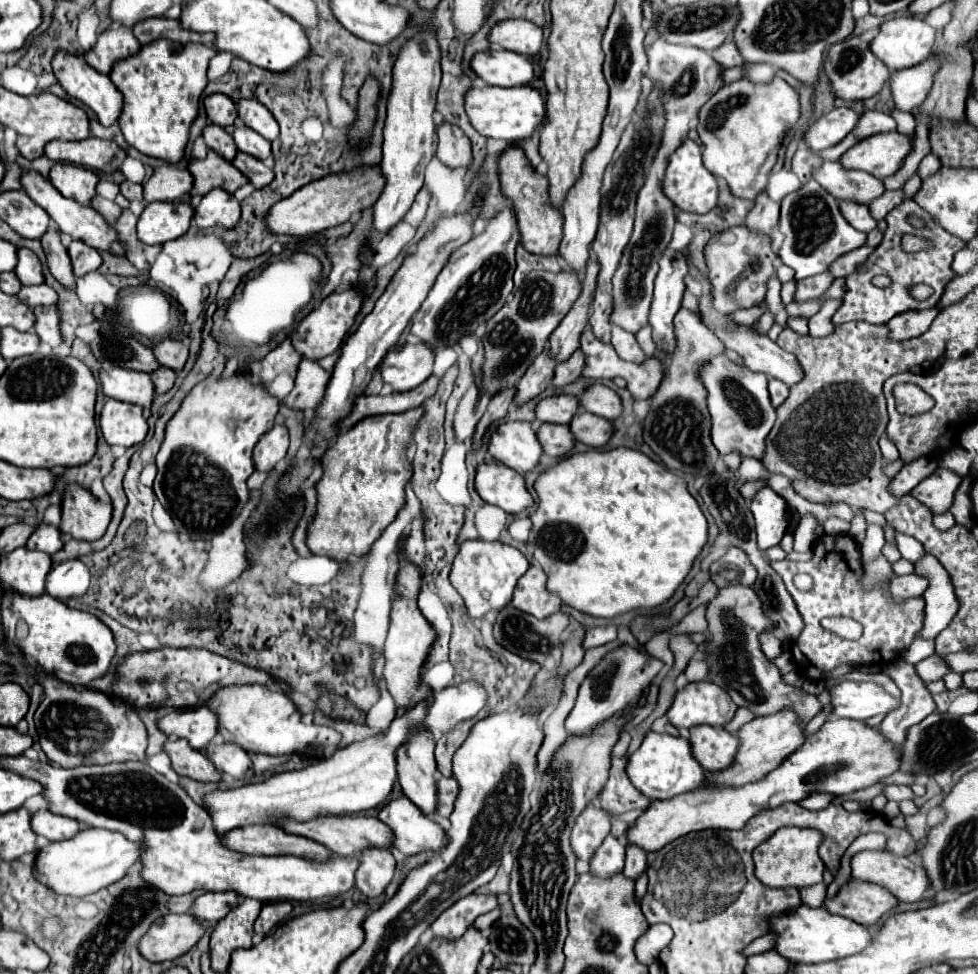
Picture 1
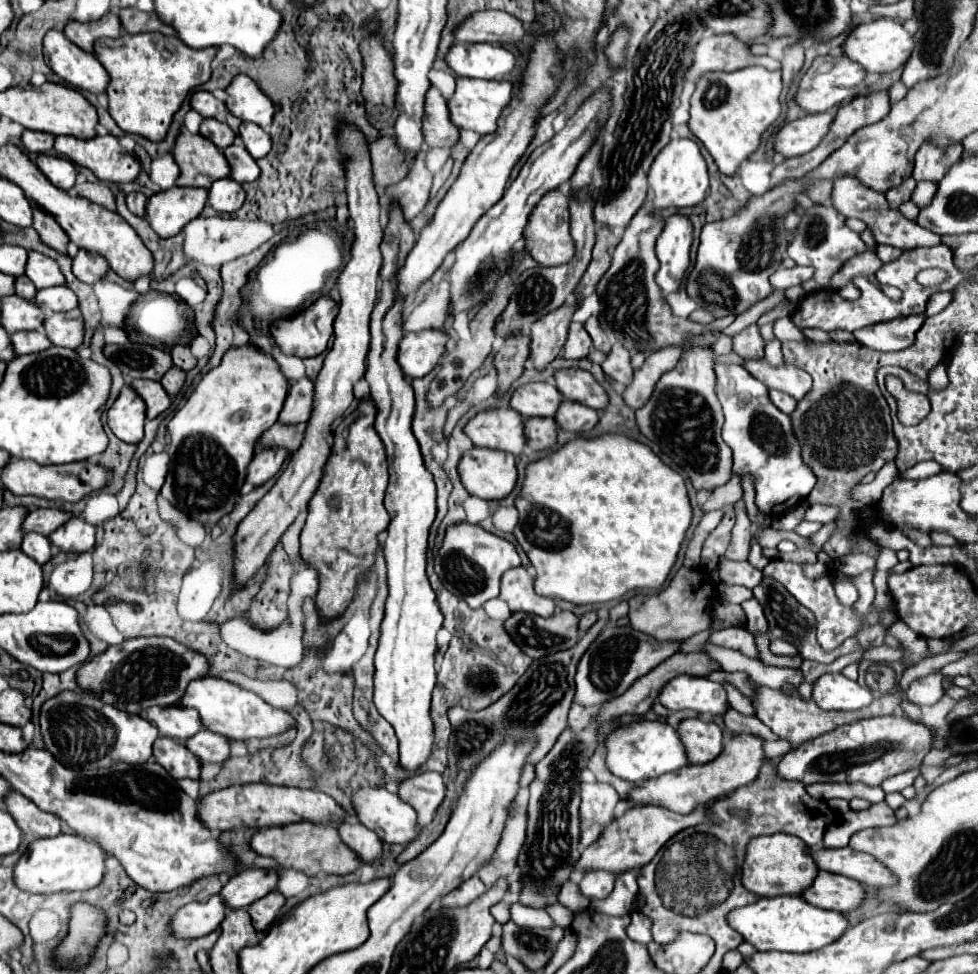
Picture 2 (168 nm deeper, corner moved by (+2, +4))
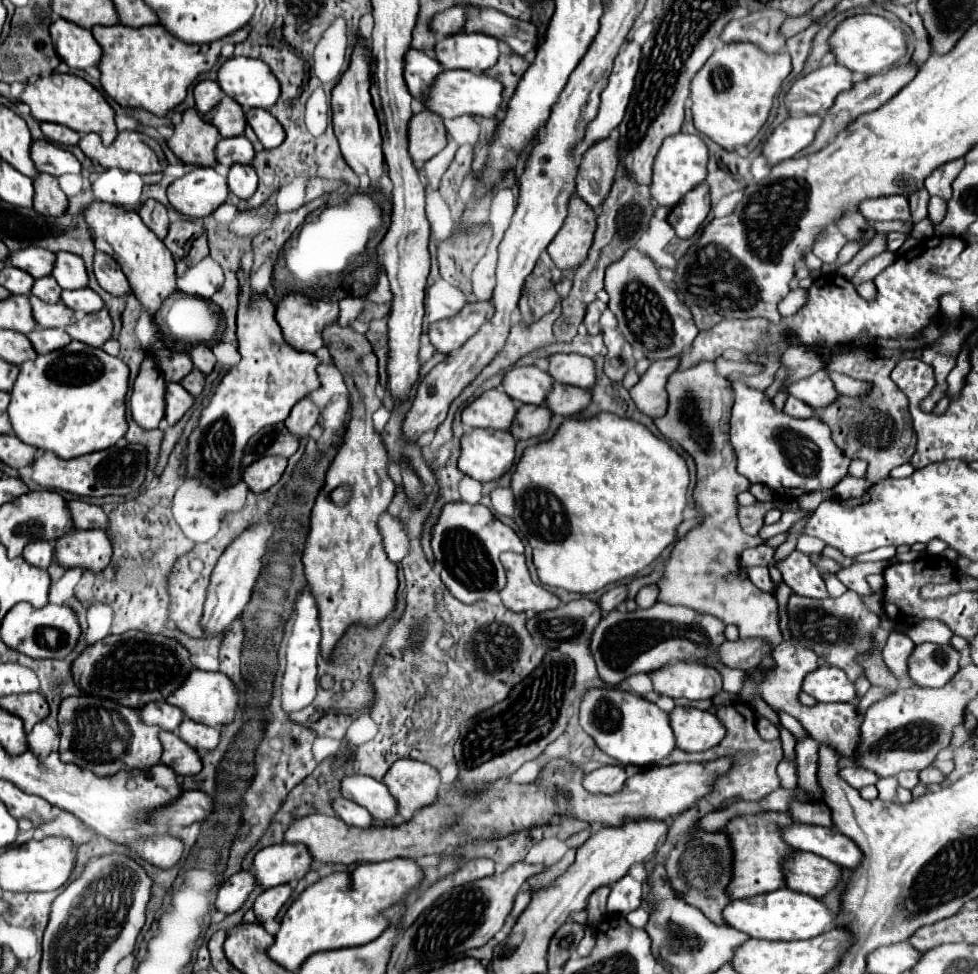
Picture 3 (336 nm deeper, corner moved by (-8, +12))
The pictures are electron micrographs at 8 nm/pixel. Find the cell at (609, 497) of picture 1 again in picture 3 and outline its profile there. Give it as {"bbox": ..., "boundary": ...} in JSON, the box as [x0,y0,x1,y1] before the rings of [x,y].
{"bbox":[511,413,689,593],"boundary":[[[599,413],[589,419],[565,419],[561,423],[561,427],[557,429],[557,433],[549,441],[531,445],[523,451],[523,455],[517,463],[517,469],[511,475],[511,491],[515,495],[513,521],[517,523],[519,531],[523,535],[527,535],[527,541],[533,549],[533,565],[535,565],[537,577],[543,585],[561,587],[561,589],[575,591],[575,593],[593,593],[593,591],[599,591],[611,583],[617,583],[617,581],[629,577],[629,575],[639,573],[649,563],[653,563],[663,553],[663,549],[667,545],[675,543],[675,529],[681,523],[681,519],[683,519],[681,513],[687,505],[687,501],[685,501],[687,485],[689,485],[689,471],[687,471],[685,459],[677,451],[673,451],[663,439],[657,439],[645,425],[631,421],[631,419],[623,419],[613,413]]]}

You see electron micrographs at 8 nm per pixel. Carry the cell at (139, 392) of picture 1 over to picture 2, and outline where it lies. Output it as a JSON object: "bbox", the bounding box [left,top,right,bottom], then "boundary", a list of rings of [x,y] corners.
{"bbox":[129,379,171,419],"boundary":[[[131,379],[129,387],[137,389],[137,395],[141,395],[141,399],[145,401],[145,405],[147,405],[147,419],[157,417],[159,413],[163,413],[171,405],[171,397],[165,393],[165,389],[161,389],[159,381]]]}

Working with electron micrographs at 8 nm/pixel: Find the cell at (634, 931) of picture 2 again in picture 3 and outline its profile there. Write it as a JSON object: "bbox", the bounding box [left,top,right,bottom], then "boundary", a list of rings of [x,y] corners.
{"bbox":[627,907,647,927],"boundary":[[[639,907],[635,913],[629,913],[627,915],[627,921],[631,923],[632,927],[645,927],[645,923],[647,923],[647,909],[645,907]]]}

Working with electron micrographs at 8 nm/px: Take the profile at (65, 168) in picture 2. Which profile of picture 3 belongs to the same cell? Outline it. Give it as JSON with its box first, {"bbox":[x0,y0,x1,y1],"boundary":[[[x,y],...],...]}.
{"bbox":[31,139,81,177],"boundary":[[[45,139],[33,141],[31,161],[35,163],[37,171],[45,171],[53,177],[61,177],[67,173],[81,173],[81,163],[73,153]]]}

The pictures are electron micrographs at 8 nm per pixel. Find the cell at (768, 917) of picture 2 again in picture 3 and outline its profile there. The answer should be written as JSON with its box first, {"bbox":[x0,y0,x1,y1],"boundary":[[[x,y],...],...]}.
{"bbox":[723,887,835,941],"boundary":[[[787,887],[727,903],[727,909],[723,909],[723,921],[729,927],[747,933],[749,937],[765,939],[765,941],[811,939],[823,933],[829,925],[835,925],[835,917],[819,899],[809,897],[805,893],[795,893]]]}

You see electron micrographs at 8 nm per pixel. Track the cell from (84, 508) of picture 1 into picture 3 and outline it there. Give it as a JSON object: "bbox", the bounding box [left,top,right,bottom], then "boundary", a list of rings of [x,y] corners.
{"bbox":[55,531,111,571],"boundary":[[[77,531],[55,541],[55,559],[61,567],[83,567],[83,571],[103,571],[111,561],[111,543],[105,531]]]}

